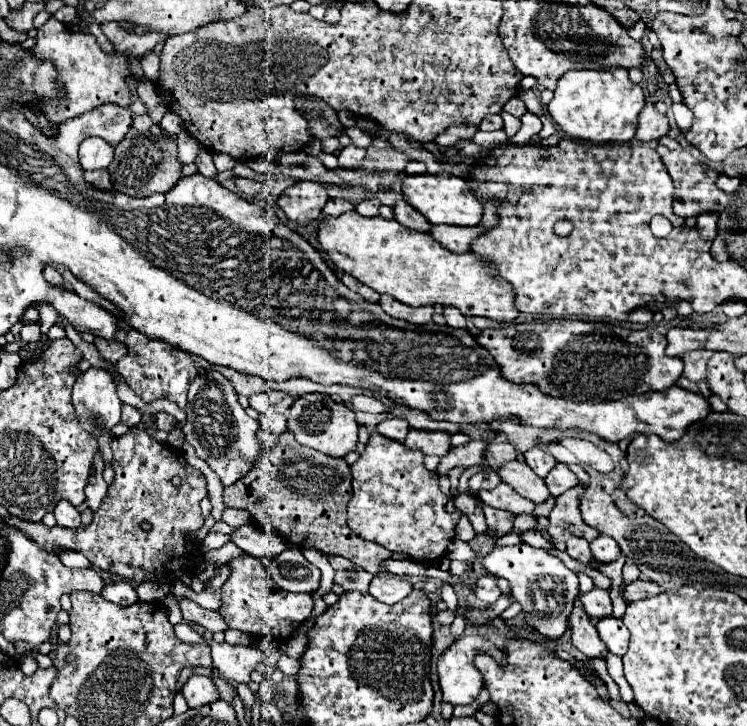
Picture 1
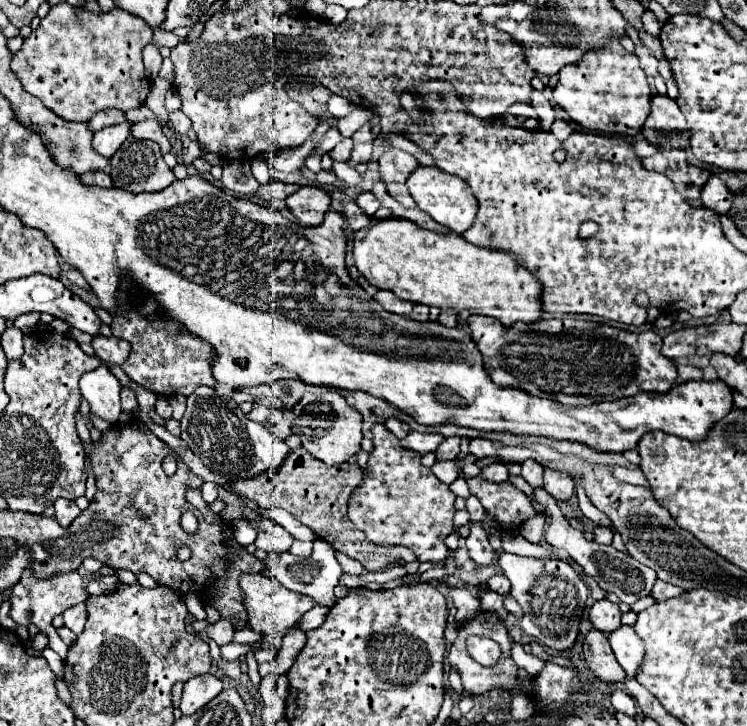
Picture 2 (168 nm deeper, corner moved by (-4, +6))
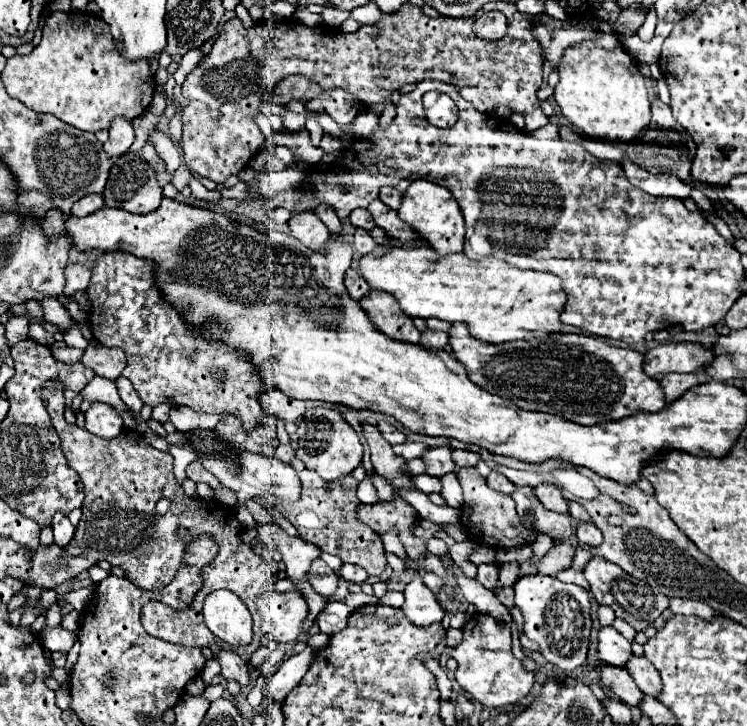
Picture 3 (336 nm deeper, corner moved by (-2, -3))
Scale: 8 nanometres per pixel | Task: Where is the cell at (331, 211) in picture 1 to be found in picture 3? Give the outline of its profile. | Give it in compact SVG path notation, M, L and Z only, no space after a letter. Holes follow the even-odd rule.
M355 229L353 245L355 245L355 251L357 251L359 255L367 255L367 253L371 253L371 251L375 249L377 243L373 241L373 237L371 237L367 231L363 231L363 229Z

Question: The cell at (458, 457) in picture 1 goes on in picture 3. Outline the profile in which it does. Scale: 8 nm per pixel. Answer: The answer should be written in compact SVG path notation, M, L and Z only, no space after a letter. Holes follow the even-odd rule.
M449 447L429 449L429 453L423 455L423 463L425 463L425 473L429 473L433 477L443 477L449 471L453 471L453 467L455 467L455 463L451 461L451 449Z

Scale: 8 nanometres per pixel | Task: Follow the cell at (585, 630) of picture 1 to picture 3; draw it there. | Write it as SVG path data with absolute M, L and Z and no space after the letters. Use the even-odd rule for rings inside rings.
M601 665L599 667L599 677L601 677L603 687L613 697L619 697L619 701L623 701L625 705L631 705L631 707L641 705L643 693L641 693L641 689L635 685L633 677L625 669L615 669L615 667Z

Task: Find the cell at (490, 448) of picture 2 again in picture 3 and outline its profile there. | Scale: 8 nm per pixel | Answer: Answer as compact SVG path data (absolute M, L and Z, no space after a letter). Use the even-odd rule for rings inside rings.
M455 449L451 453L451 459L457 467L471 467L471 451L463 451L463 449Z

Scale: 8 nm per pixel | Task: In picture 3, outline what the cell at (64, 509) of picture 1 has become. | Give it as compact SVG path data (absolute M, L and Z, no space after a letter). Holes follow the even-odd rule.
M55 513L51 527L53 527L53 535L55 535L55 545L65 547L65 545L71 543L73 533L75 533L75 527L69 523L67 515L63 515L63 513Z

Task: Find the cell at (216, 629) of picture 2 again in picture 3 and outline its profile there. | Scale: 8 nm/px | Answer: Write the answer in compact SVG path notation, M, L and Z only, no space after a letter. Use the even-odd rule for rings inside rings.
M221 651L217 661L221 663L221 675L227 681L237 681L241 687L249 685L249 673L247 673L247 663L241 661L241 657L237 657L235 653L229 651Z

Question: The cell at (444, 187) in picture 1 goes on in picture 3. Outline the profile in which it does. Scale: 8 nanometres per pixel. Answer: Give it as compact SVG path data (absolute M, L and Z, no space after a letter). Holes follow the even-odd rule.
M413 181L405 191L397 213L423 241L427 241L441 255L463 251L465 221L459 211L459 205L455 203L453 195L447 189L433 185L431 181Z

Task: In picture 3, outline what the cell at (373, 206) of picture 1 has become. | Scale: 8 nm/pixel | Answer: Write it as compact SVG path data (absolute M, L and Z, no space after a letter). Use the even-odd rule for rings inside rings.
M355 209L351 215L349 215L349 221L353 227L359 227L359 229L365 229L365 231L371 231L375 227L373 223L373 217L367 209Z

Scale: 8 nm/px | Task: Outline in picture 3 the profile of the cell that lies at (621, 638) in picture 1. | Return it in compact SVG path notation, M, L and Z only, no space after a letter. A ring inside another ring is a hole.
M633 655L633 659L627 665L627 671L635 679L637 687L645 695L659 697L659 693L661 693L661 677L659 677L659 671L653 667L653 663L647 661L647 657Z

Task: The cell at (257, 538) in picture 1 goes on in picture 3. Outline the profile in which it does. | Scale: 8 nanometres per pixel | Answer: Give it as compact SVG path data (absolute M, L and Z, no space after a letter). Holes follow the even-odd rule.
M267 523L259 527L259 541L265 545L277 545L277 549L283 553L285 573L287 577L301 589L309 603L309 615L307 621L303 621L303 635L309 635L311 627L315 625L315 617L323 611L323 605L327 605L329 597L317 593L309 583L309 567L313 559L319 557L319 547L303 541L301 537L289 537L285 531L277 529L275 523Z

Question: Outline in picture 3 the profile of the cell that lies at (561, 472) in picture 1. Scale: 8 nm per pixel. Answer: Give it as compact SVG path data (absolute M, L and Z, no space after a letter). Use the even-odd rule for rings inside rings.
M541 483L535 487L535 495L537 499L543 503L545 509L549 511L557 511L557 513L567 513L567 501L561 495L561 489L557 485L551 483Z

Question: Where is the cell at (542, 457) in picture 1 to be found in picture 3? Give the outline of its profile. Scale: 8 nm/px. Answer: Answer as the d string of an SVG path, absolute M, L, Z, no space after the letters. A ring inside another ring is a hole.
M519 487L513 493L513 501L517 505L517 513L525 529L531 529L535 533L545 533L553 541L563 541L573 535L571 517L545 509L535 497L531 487Z

